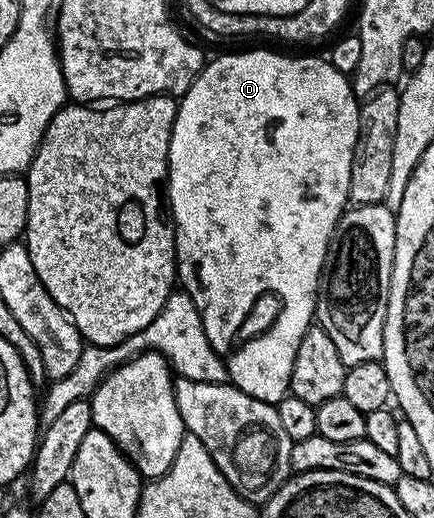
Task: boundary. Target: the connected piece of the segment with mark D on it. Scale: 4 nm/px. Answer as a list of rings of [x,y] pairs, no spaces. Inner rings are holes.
[[[256,48],[253,52],[228,52],[217,60],[209,59],[204,69],[196,76],[184,95],[179,97],[176,109],[176,121],[172,127],[170,150],[168,151],[168,182],[166,199],[170,205],[170,219],[176,229],[176,274],[183,291],[190,294],[194,306],[198,306],[198,314],[202,318],[202,326],[206,330],[206,338],[210,338],[210,346],[221,354],[227,354],[236,340],[236,335],[243,328],[252,324],[252,319],[259,312],[268,312],[273,308],[276,317],[265,326],[264,332],[249,338],[240,344],[229,356],[226,356],[228,380],[238,390],[250,394],[250,398],[258,398],[267,404],[279,404],[289,395],[294,370],[294,354],[298,354],[298,346],[302,346],[302,338],[308,328],[313,327],[316,315],[316,292],[320,288],[320,275],[324,273],[324,259],[332,241],[340,215],[349,207],[348,191],[350,190],[350,166],[352,152],[358,142],[360,129],[360,104],[352,90],[352,81],[343,72],[339,72],[331,59],[320,56],[283,56],[280,52],[267,52],[264,48]]]

